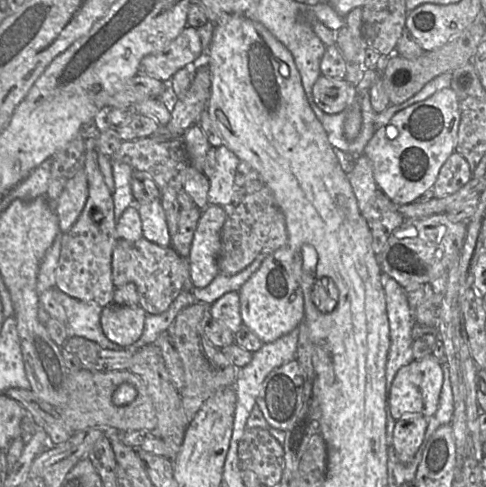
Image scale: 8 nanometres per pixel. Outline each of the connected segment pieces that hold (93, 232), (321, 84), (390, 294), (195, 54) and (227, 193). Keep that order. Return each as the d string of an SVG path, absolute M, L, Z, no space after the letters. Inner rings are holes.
M87 144L83 170L87 175L88 198L71 229L59 234L61 251L56 268L56 289L78 300L97 303L102 308L112 305L115 285L112 280L112 253L118 240L112 193L106 186L97 163L96 147Z
M321 75L313 86L313 99L317 107L326 114L334 115L347 107L348 83Z
M382 273L381 284L385 293L389 323L390 347L386 363L386 440L393 446L395 420L390 411L388 394L397 372L414 361L412 328L413 313L407 301L406 291L387 274Z
M187 25L165 49L141 60L138 74L155 78L165 84L165 89L158 99L170 113L178 99L173 91L171 78L189 63L194 63L201 54L202 45L198 31Z
M224 145L215 148L215 158L215 171L208 178L208 202L210 205L225 206L232 202L233 195L239 188L235 186L234 180L240 160Z

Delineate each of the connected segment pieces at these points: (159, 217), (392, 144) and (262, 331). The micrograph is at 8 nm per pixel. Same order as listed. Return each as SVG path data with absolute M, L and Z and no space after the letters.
M160 199L147 204L132 204L136 206L141 223L143 238L161 247L170 247L171 237Z
M445 88L395 113L387 125L375 130L364 155L372 163L378 189L392 203L415 202L434 186L442 165L455 152L460 119L458 98L452 89Z
M284 246L266 257L239 291L241 319L263 344L299 327L304 319L304 296L295 272L293 252Z

